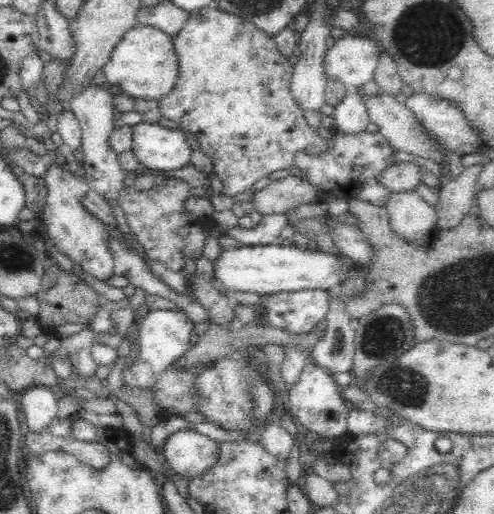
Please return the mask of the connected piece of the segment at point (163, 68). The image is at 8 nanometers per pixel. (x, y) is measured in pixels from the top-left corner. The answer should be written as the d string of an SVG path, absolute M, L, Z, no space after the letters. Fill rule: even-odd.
M135 24L117 42L109 61L102 67L105 81L117 85L122 93L133 98L161 99L173 89L177 79L177 54L172 37L157 28Z

